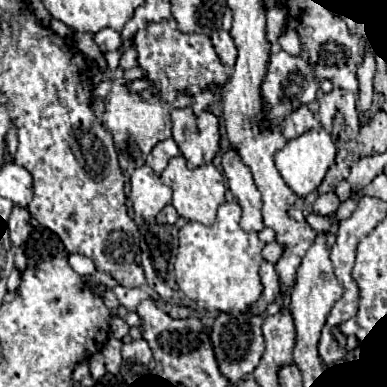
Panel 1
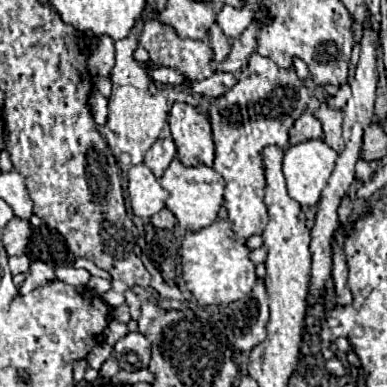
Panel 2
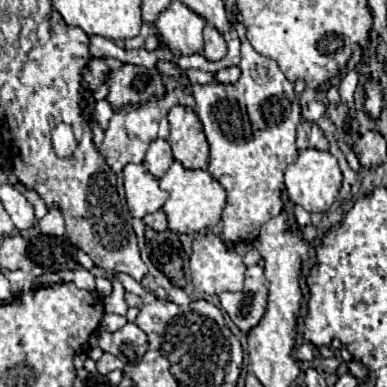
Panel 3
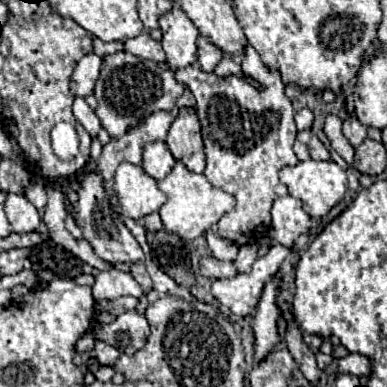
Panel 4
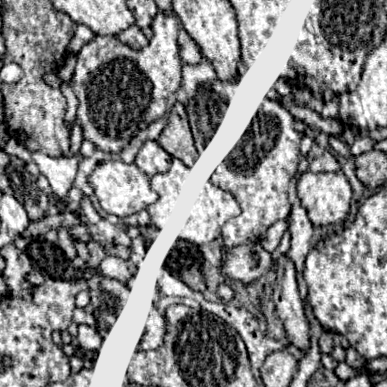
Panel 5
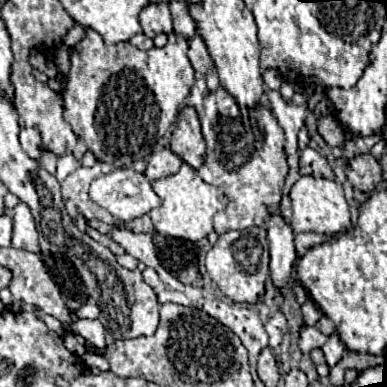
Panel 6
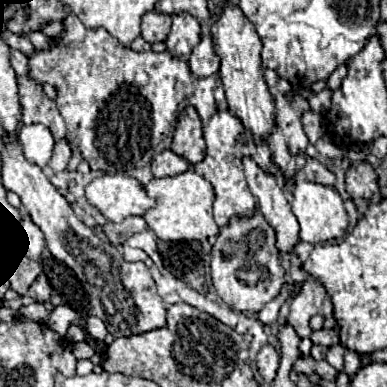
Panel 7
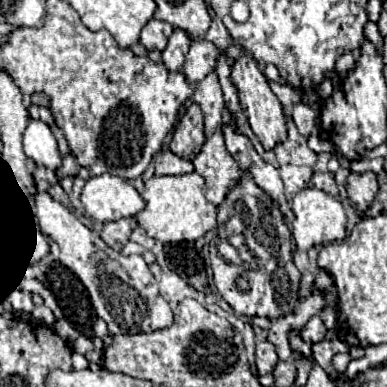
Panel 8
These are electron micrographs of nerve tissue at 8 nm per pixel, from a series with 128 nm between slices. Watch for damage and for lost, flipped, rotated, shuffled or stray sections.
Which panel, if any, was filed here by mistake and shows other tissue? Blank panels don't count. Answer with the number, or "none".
none

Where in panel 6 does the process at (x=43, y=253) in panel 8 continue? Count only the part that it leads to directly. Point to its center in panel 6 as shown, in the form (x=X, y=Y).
(x=25, y=235)

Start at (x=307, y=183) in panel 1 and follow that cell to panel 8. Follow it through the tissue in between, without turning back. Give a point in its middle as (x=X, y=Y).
(x=319, y=219)

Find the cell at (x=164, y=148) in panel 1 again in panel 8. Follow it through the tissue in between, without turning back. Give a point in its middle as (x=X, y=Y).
(x=166, y=164)

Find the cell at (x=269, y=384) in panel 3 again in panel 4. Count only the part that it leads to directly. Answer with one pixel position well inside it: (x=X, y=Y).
(x=266, y=323)

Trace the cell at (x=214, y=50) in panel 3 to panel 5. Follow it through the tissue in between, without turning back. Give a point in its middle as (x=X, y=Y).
(x=190, y=54)

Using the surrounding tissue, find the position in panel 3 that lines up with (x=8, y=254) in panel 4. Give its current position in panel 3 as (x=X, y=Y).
(x=8, y=254)

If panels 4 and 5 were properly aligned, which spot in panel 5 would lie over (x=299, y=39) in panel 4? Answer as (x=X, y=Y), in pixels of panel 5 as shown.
(x=307, y=43)

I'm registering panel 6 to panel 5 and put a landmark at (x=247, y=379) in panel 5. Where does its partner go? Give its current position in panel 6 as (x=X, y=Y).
(x=242, y=376)

